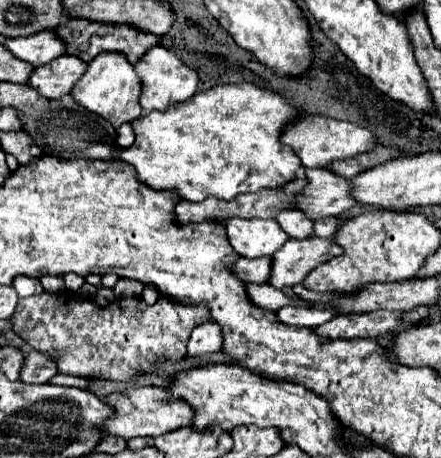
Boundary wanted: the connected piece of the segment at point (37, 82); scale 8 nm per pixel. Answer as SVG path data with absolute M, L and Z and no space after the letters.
M63 55L53 59L53 63L35 67L29 85L41 95L49 99L57 99L71 91L73 83L81 79L85 67L87 63L83 59L77 59L75 55Z

